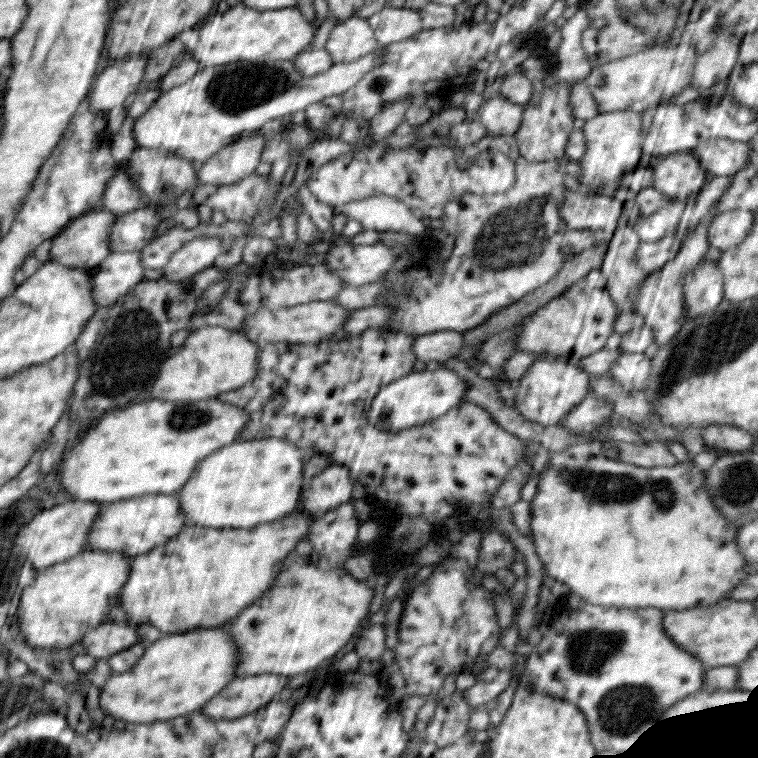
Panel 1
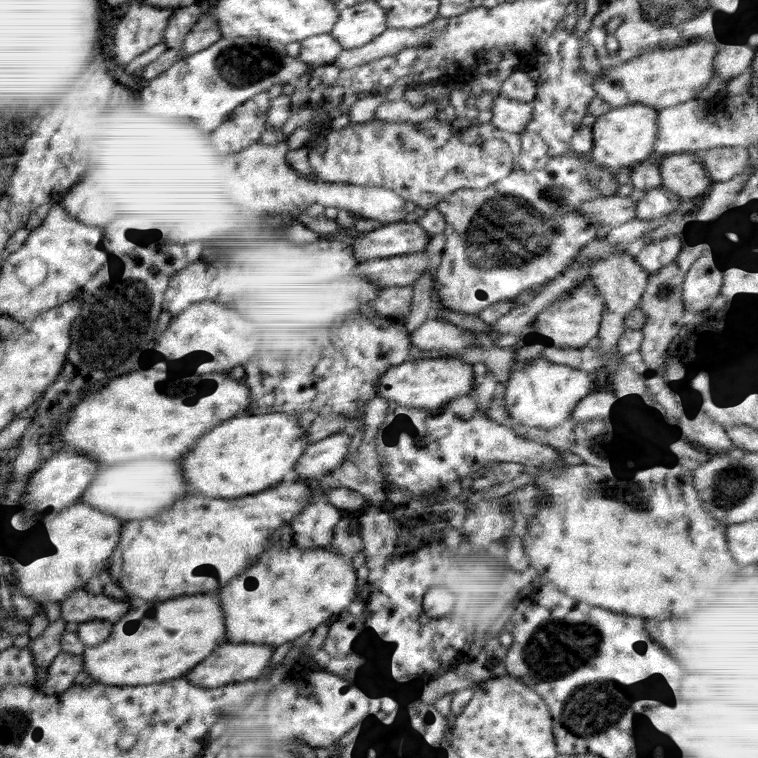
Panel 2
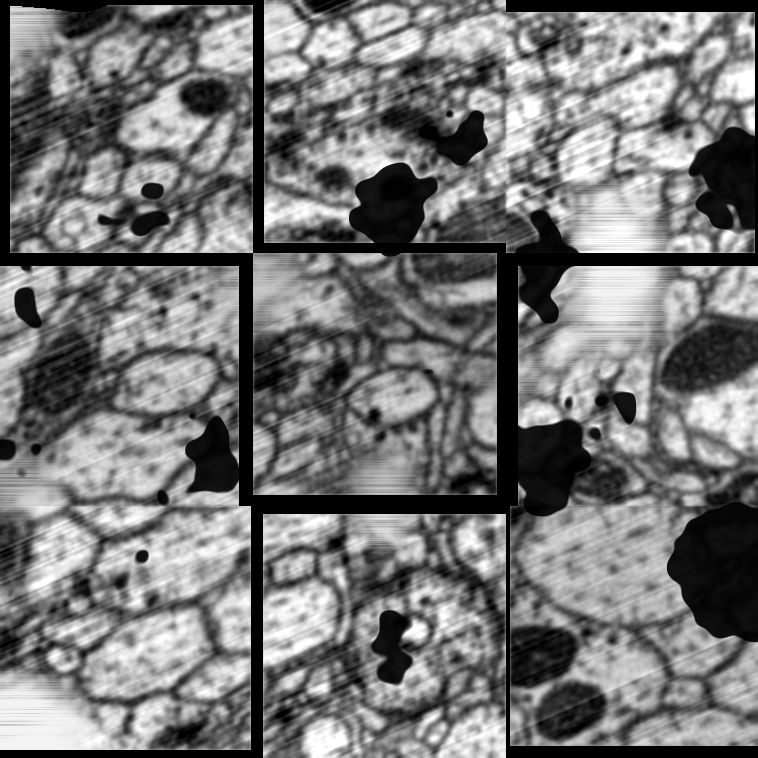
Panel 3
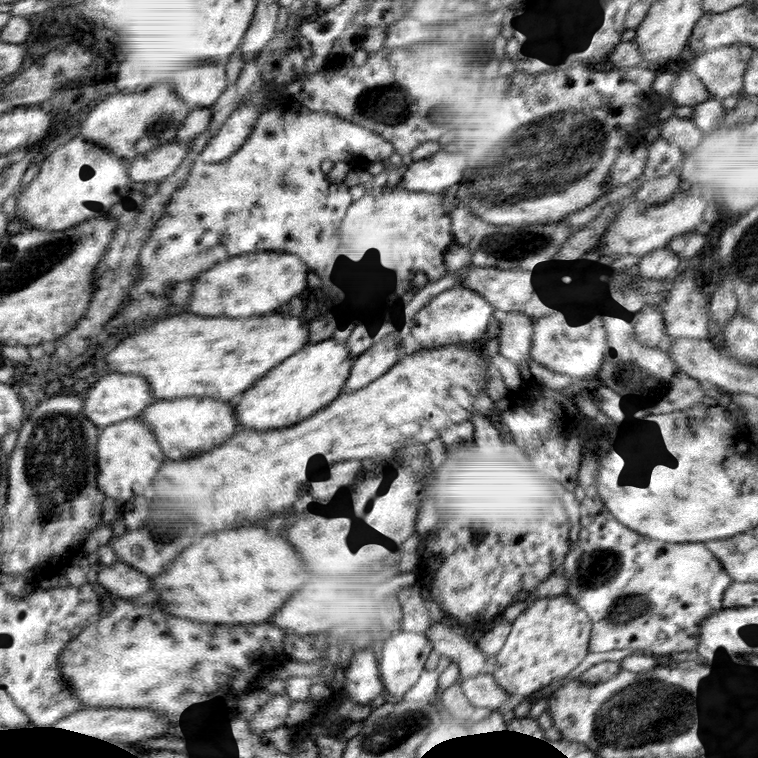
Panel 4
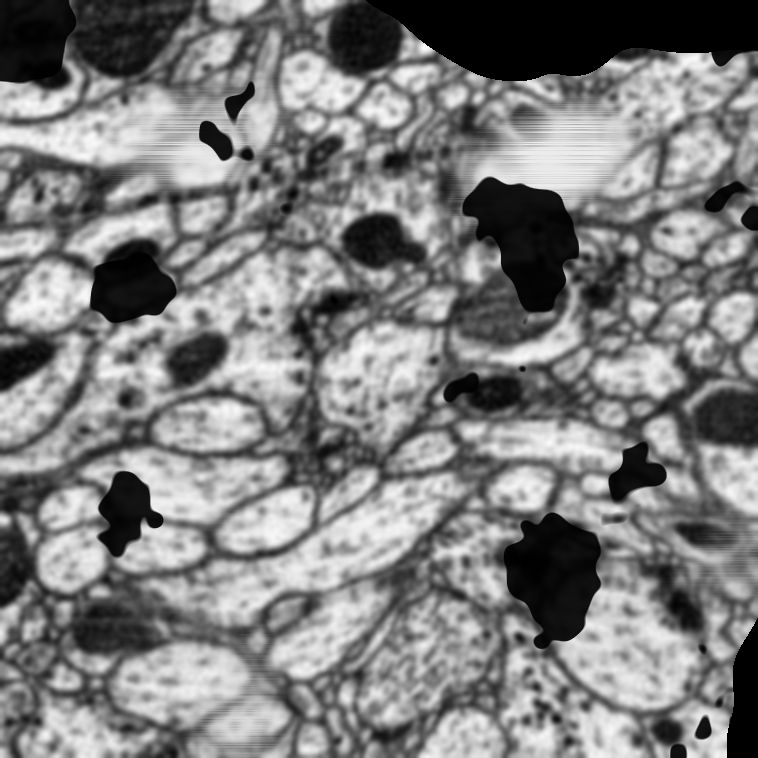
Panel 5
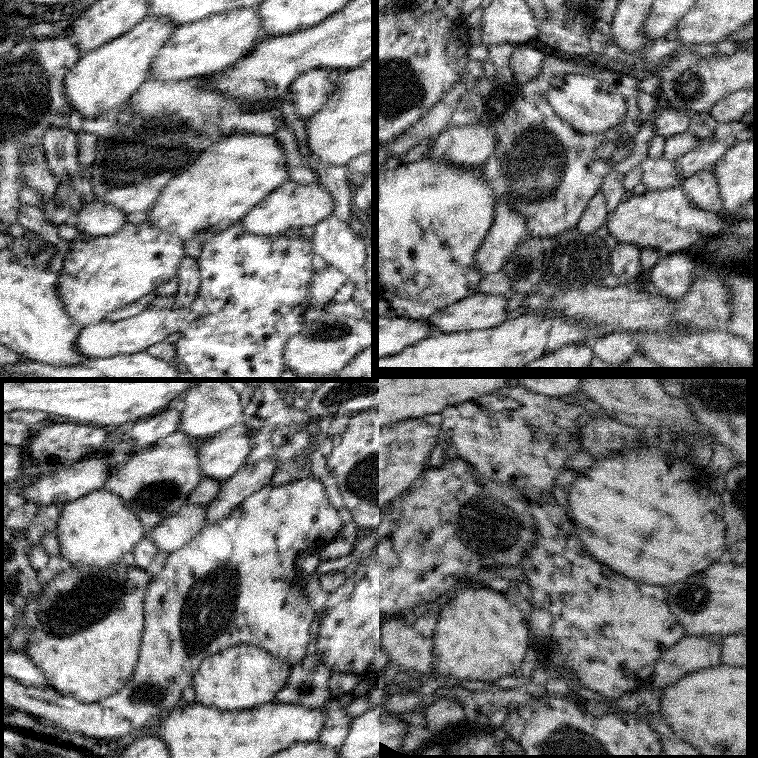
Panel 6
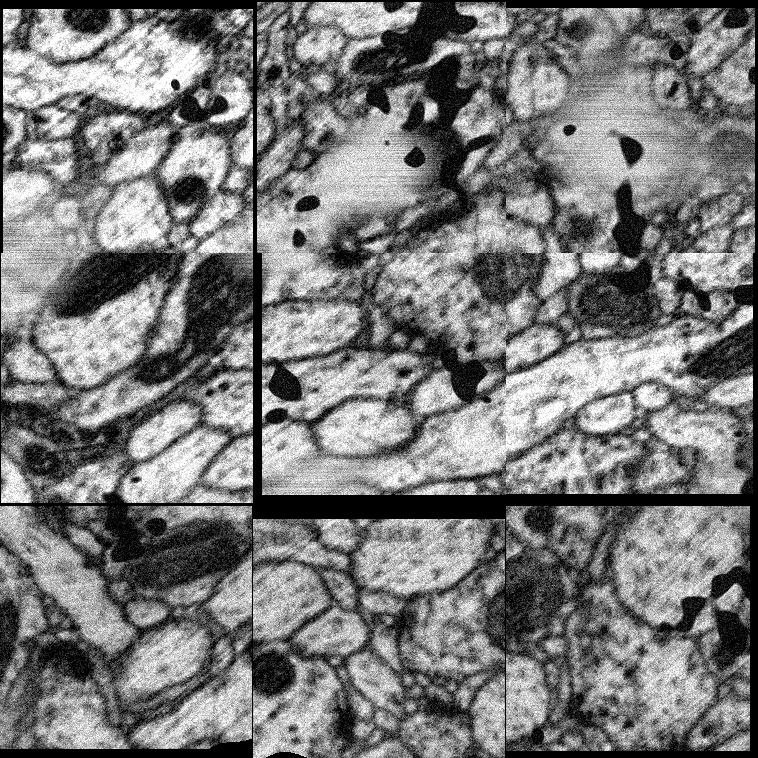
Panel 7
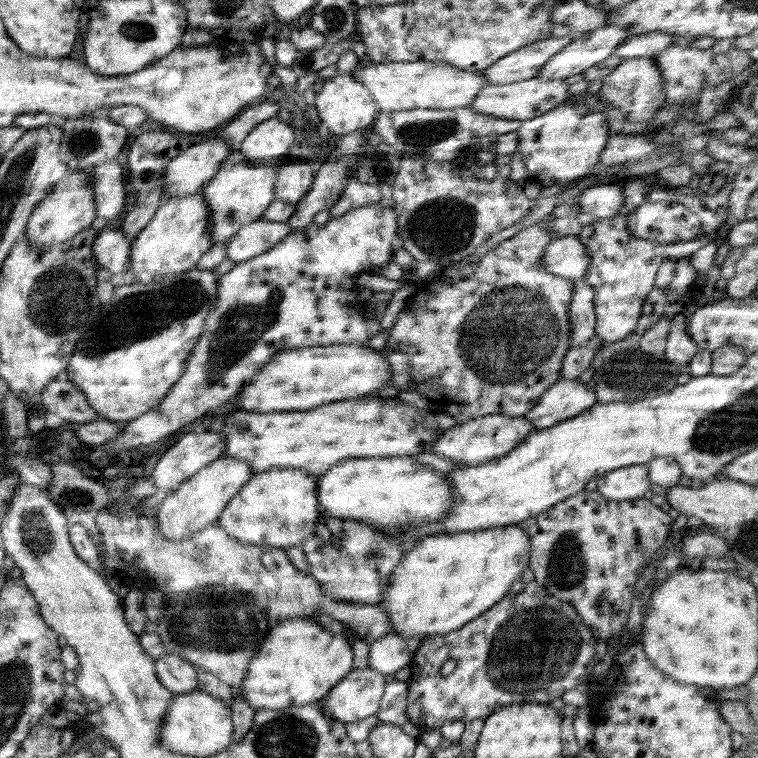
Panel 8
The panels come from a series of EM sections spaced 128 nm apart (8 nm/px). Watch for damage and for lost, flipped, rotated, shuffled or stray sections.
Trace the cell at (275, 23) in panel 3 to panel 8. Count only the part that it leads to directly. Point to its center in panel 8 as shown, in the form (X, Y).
(394, 87)

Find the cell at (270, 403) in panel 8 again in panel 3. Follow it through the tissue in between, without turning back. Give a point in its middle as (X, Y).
(155, 384)

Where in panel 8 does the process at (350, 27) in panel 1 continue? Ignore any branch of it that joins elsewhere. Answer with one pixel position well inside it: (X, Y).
(524, 101)

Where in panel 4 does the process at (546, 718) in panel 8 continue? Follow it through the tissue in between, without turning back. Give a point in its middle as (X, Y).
(548, 640)

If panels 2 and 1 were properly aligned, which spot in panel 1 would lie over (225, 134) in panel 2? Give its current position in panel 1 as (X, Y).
(227, 158)

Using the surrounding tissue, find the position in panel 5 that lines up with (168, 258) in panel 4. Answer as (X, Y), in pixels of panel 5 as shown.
(113, 385)

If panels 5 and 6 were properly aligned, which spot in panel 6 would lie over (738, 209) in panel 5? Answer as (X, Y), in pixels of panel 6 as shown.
(746, 63)

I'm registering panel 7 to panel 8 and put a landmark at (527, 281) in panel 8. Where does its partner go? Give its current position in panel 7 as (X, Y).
(518, 222)

